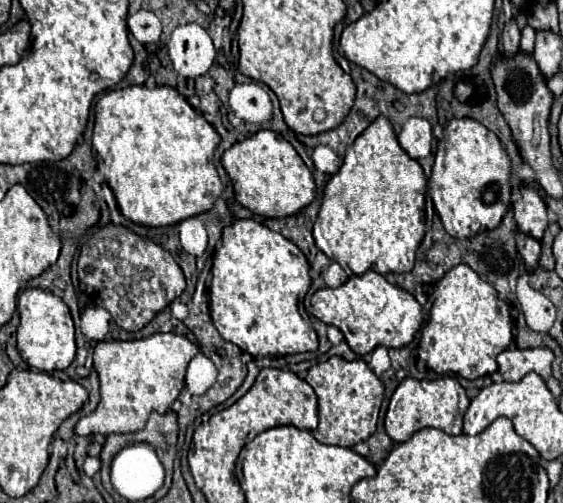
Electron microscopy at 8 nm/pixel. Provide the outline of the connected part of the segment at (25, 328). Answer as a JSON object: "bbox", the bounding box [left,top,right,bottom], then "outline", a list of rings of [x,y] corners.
{"bbox":[18,288,76,372],"outline":[[[28,288],[18,298],[18,312],[20,312],[18,352],[22,360],[28,362],[28,366],[42,372],[68,368],[76,356],[76,344],[74,344],[74,322],[62,298],[54,296],[50,290]]]}

